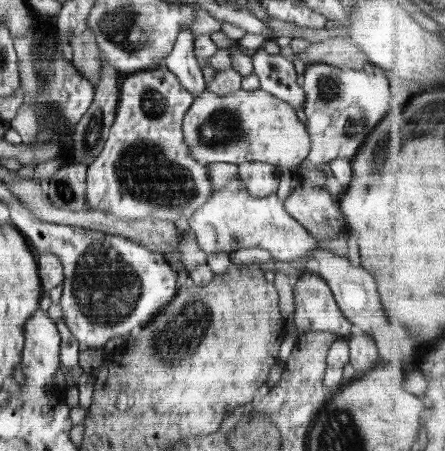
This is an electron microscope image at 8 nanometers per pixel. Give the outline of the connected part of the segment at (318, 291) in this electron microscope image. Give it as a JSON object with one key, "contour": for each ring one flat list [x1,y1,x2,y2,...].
{"contour":[[311,267,310,272,305,272,300,276,300,280,295,282,294,287,294,332,287,336,280,345,278,361,285,362,290,356,291,349,300,340,300,338,310,331,332,332,340,339,350,341,350,337,356,332,351,322,343,315,343,312,337,306,331,289,326,282]]}

